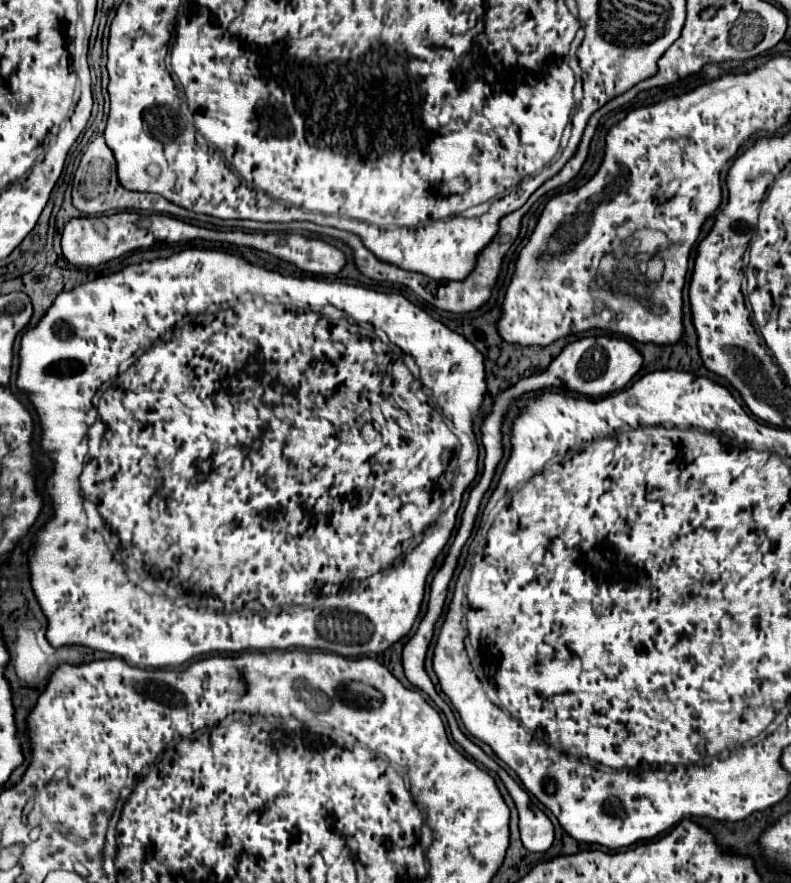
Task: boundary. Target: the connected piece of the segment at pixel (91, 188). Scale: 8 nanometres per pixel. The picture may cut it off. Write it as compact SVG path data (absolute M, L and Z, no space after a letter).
M104 137L94 139L88 145L86 153L82 155L78 171L74 175L72 197L74 197L74 207L80 209L84 215L106 215L110 211L136 209L136 211L152 211L152 213L164 213L164 215L174 215L180 219L196 219L198 221L198 213L180 209L178 205L164 201L164 197L156 197L156 193L132 193L132 191L124 189L116 177L116 157L112 157L112 151L106 147Z

